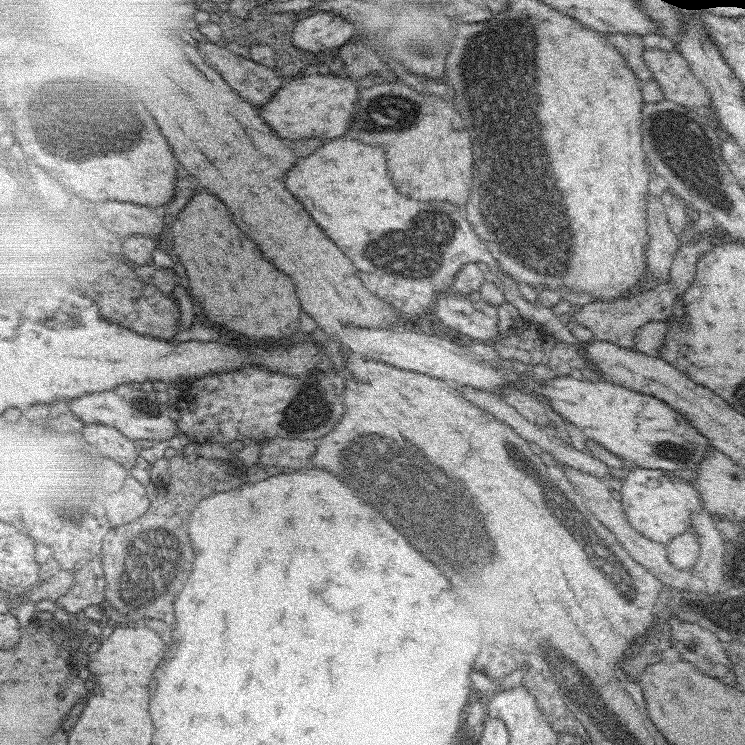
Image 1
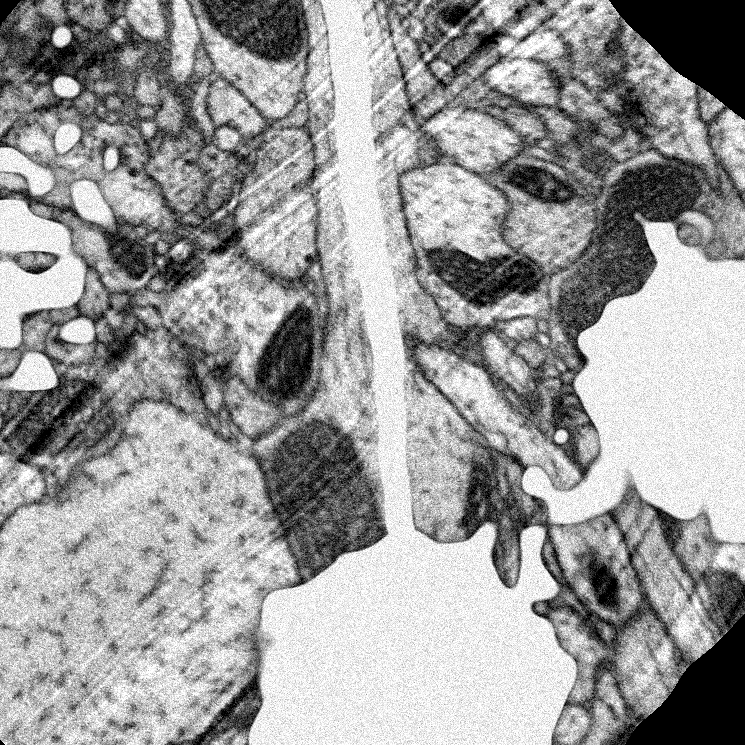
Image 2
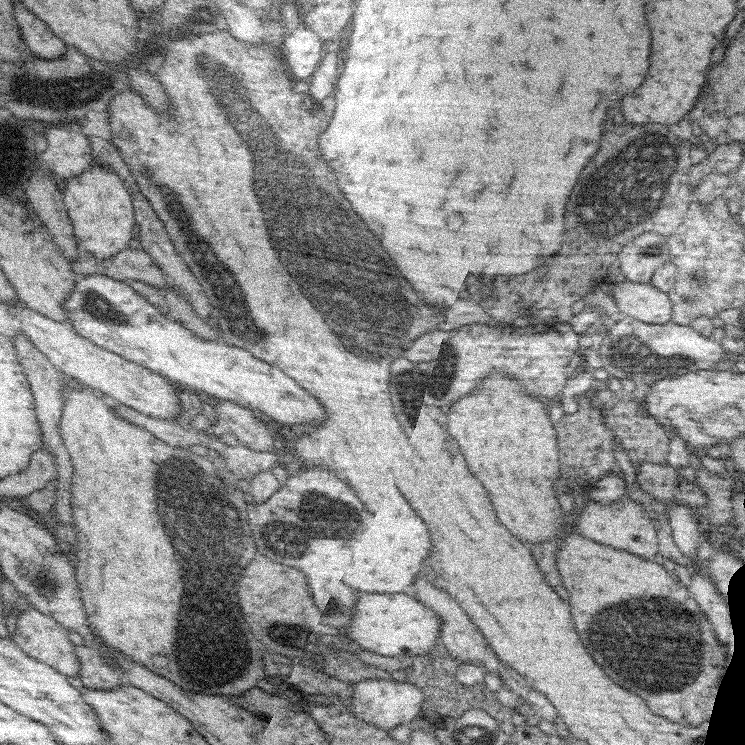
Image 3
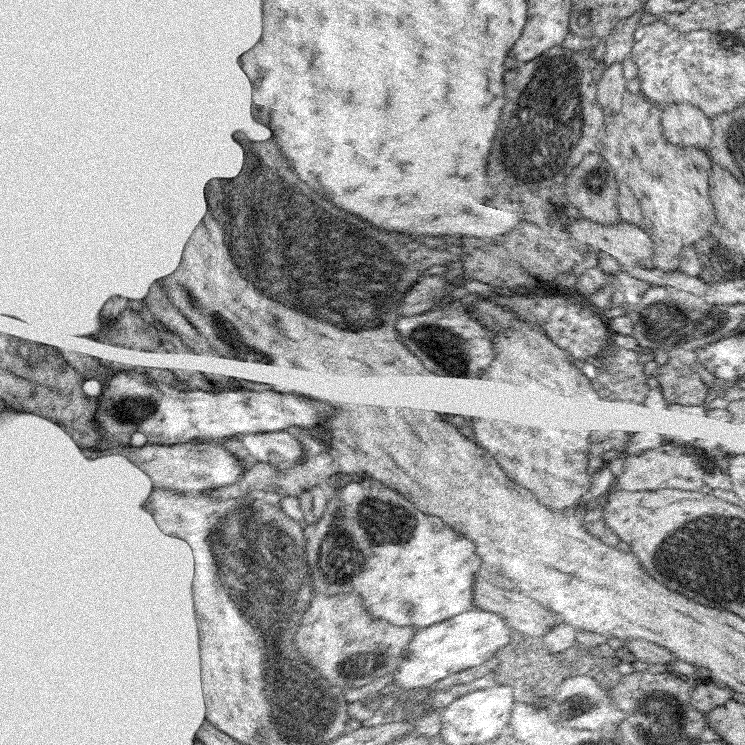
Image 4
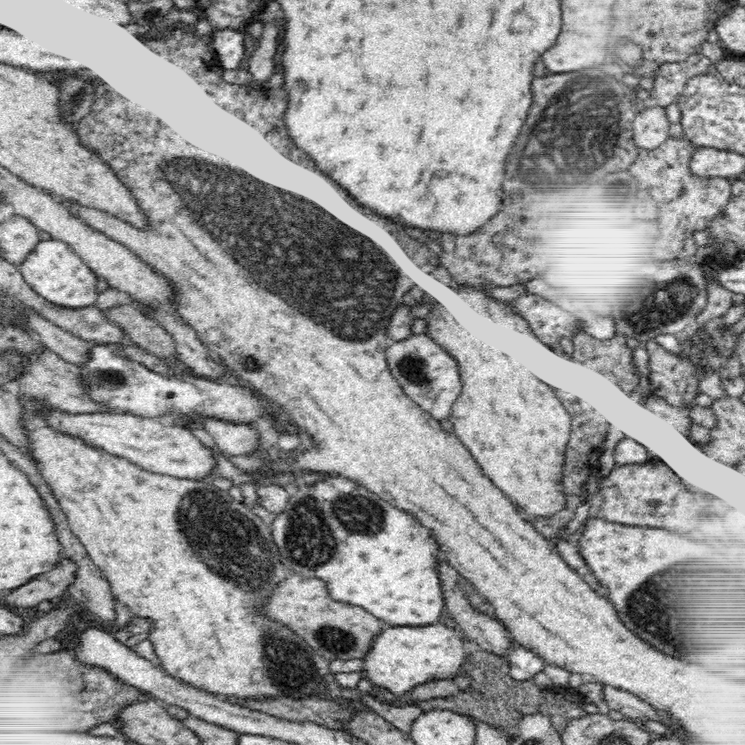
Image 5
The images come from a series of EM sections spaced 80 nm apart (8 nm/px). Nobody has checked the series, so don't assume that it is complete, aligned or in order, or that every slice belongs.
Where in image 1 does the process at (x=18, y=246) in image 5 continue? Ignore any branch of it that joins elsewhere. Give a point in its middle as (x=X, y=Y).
(x=683, y=549)

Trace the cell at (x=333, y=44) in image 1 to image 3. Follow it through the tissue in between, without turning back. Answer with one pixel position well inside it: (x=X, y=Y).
(x=387, y=703)

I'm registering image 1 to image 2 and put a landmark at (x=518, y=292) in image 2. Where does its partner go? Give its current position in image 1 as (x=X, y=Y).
(x=450, y=242)

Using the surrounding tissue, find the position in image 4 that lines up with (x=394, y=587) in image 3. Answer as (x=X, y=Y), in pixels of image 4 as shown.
(x=458, y=605)

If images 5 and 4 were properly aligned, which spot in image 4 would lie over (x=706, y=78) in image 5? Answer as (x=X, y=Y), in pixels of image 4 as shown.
(x=654, y=29)

